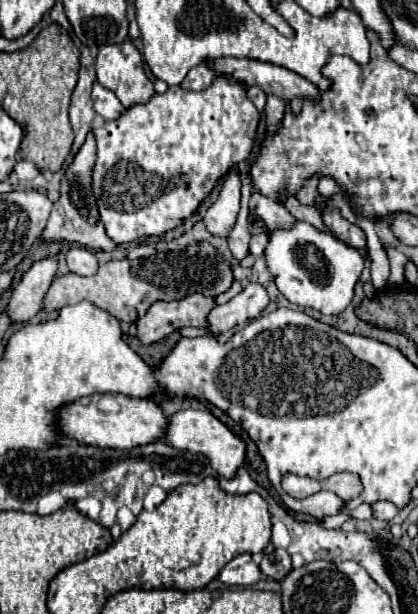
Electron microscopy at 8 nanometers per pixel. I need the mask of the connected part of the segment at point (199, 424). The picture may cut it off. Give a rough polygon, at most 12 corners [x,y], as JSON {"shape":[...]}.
{"shape":[[209,411],[169,417],[165,443],[203,453],[233,479],[245,441]]}

